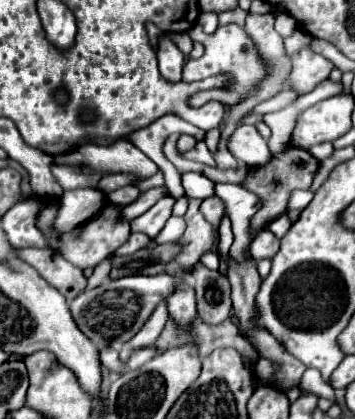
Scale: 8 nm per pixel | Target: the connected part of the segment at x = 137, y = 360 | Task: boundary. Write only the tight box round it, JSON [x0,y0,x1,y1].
[127,347,157,369]

